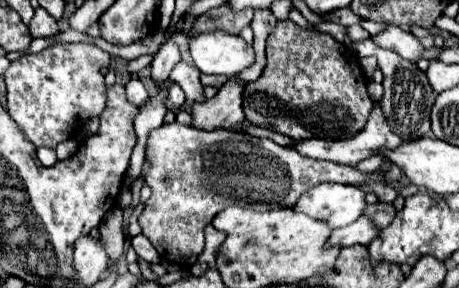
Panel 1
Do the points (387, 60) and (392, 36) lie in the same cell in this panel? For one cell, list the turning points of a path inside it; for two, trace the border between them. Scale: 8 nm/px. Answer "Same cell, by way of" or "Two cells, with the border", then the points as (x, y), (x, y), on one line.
Two cells, with the border (370, 38), (373, 40), (373, 43), (377, 44), (377, 47), (387, 48), (389, 51), (398, 53), (403, 59), (417, 64)

